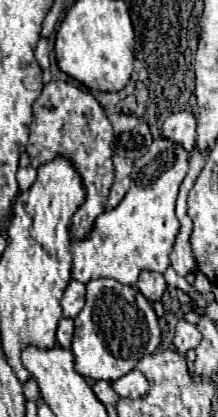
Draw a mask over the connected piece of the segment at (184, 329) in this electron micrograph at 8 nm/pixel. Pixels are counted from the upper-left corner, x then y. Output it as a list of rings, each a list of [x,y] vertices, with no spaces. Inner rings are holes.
[[[179,320],[175,326],[175,338],[173,344],[179,354],[185,354],[191,348],[197,348],[201,342],[201,332],[195,328],[195,324],[189,324],[185,320]]]

